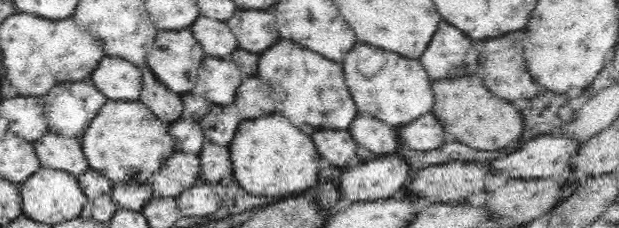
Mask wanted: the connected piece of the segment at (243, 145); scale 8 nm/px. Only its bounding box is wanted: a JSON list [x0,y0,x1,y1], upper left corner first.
[229,115,322,196]

